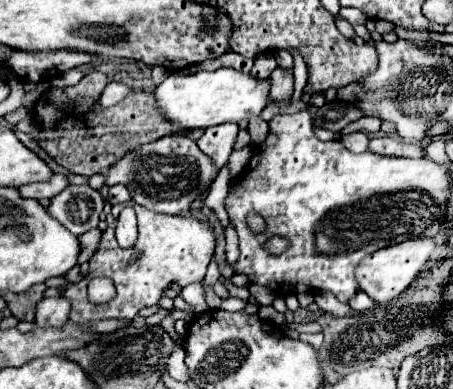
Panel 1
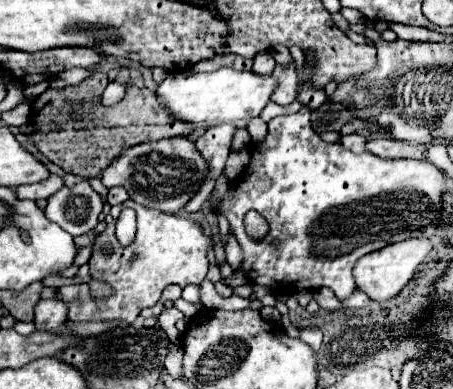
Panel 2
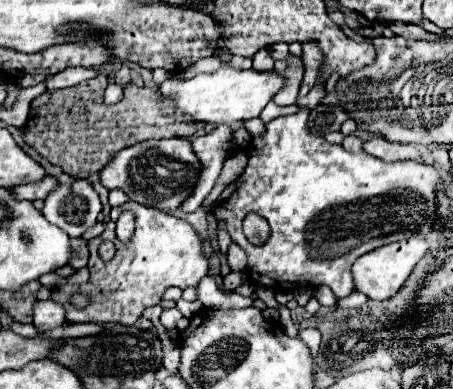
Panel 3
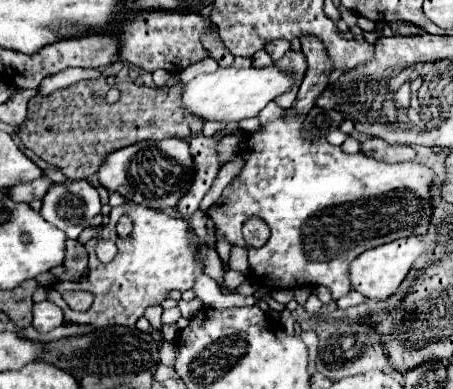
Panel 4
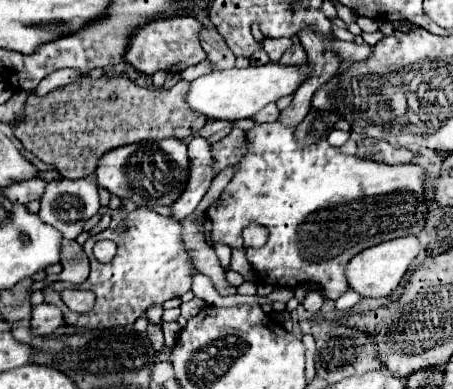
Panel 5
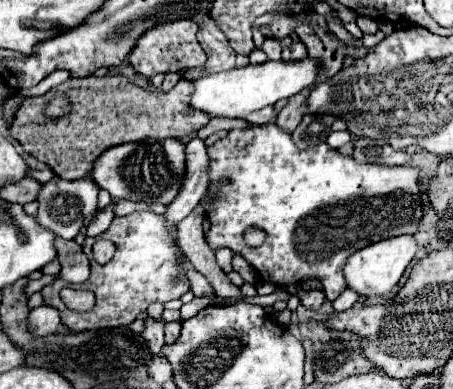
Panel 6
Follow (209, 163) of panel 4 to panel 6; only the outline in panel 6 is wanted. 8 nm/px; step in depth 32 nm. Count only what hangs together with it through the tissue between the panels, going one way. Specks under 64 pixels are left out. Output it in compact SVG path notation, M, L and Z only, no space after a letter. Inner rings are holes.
M192 138L186 144L186 180L184 188L176 196L172 204L168 204L168 212L164 218L170 224L178 224L182 218L186 218L194 206L204 198L210 178L208 178L208 148L206 142L200 138Z

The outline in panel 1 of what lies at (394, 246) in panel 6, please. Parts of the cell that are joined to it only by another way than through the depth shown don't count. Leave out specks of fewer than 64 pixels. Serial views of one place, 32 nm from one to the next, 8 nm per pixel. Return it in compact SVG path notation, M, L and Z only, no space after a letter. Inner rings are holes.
M430 238L408 240L402 244L394 244L394 246L376 250L374 254L366 256L360 262L360 266L356 268L356 280L360 284L360 290L366 292L372 300L376 300L380 304L398 298L416 280L416 276L426 268L426 262L430 260L434 250L436 250L436 242Z

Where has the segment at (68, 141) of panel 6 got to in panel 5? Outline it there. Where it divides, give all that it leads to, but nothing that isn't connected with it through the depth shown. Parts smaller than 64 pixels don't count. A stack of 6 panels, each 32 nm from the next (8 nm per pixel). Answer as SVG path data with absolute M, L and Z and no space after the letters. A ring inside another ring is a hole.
M120 76L82 78L46 96L30 96L24 118L14 128L14 136L26 150L54 166L64 178L88 178L96 172L100 158L114 148L142 140L196 136L206 124L206 118L186 106L186 92L188 82L184 80L170 90L154 90L136 86L132 80ZM112 92L116 92L116 100L110 100Z

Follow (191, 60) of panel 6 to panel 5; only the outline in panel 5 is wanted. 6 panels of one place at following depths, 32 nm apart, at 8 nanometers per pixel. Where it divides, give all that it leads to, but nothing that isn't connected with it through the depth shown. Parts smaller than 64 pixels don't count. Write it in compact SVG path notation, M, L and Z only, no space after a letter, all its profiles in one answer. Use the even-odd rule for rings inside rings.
M192 16L154 18L148 24L136 28L136 32L130 36L124 60L130 62L136 70L140 70L144 74L150 74L150 76L156 70L182 72L184 68L206 60L206 52L202 50L200 40L198 40L200 28L204 28L202 22L198 18L192 18Z

